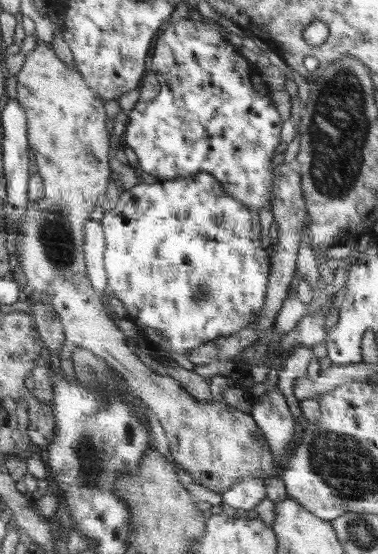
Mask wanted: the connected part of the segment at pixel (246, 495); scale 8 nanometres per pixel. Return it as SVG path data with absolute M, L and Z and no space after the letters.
M243 478L231 490L221 494L222 502L233 509L249 511L266 498L264 478Z

